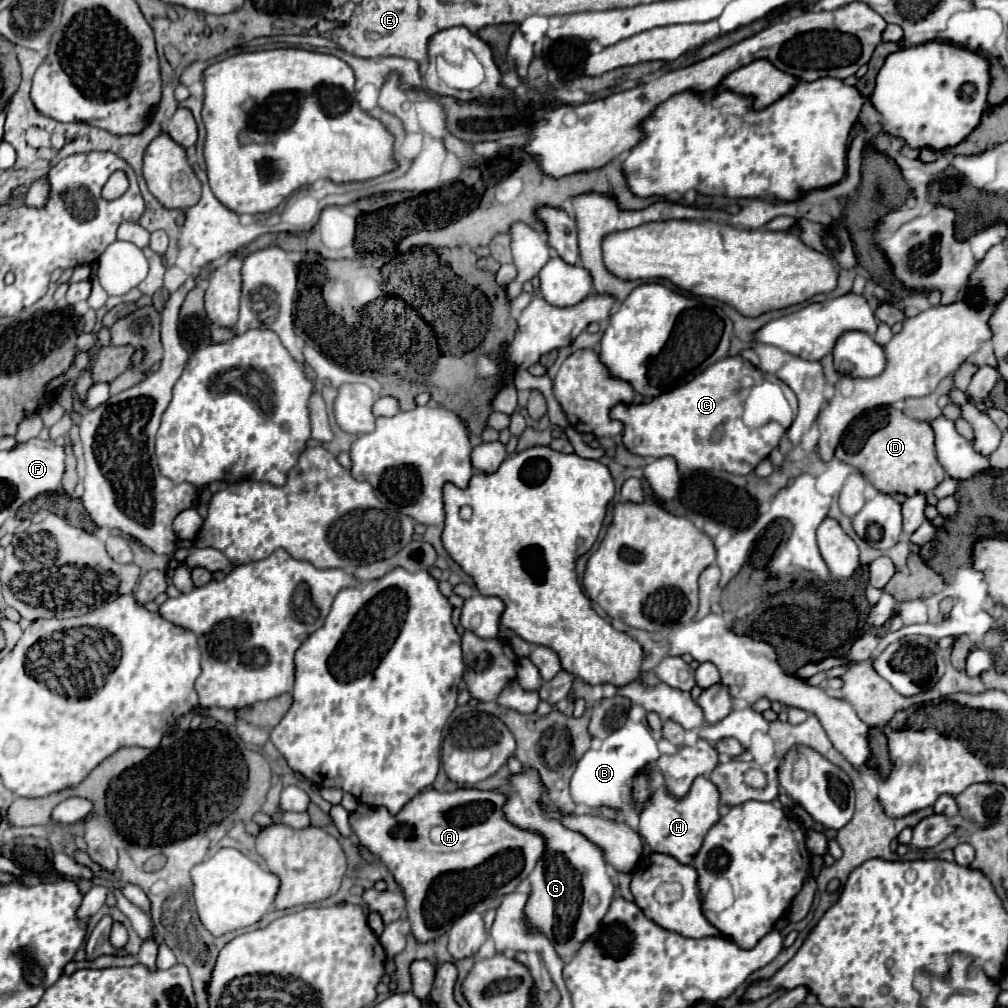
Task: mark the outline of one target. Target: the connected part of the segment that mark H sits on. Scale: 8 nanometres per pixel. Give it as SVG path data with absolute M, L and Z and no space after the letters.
M706 777L694 779L690 791L682 799L670 795L664 787L660 787L644 801L640 809L638 835L644 839L650 851L672 855L676 857L676 861L690 865L704 841L706 831L720 819L718 807L718 789Z

